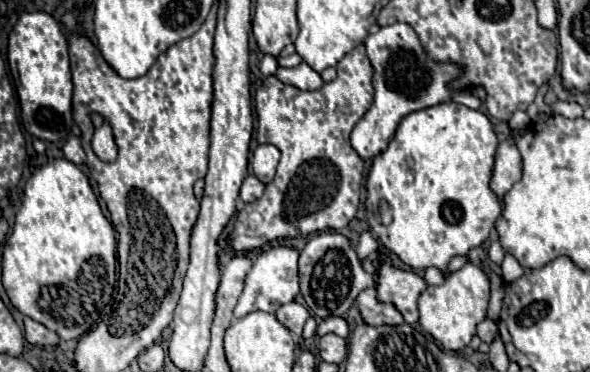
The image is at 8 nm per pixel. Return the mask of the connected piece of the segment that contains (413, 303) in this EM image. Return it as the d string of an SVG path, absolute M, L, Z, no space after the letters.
M379 252L379 270L377 270L377 300L393 304L407 324L417 322L417 298L425 290L425 280L411 272L401 270L391 264L391 258Z

